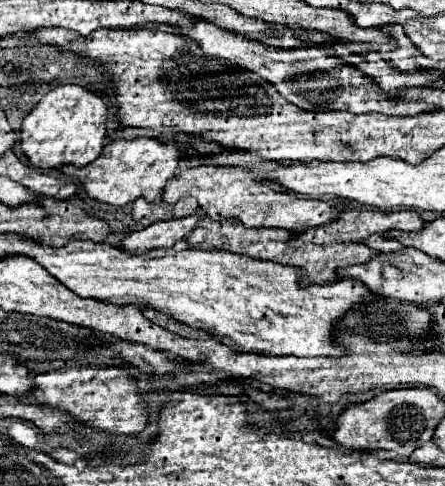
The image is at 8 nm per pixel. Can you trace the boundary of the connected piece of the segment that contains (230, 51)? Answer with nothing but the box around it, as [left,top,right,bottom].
[180,21,290,85]

